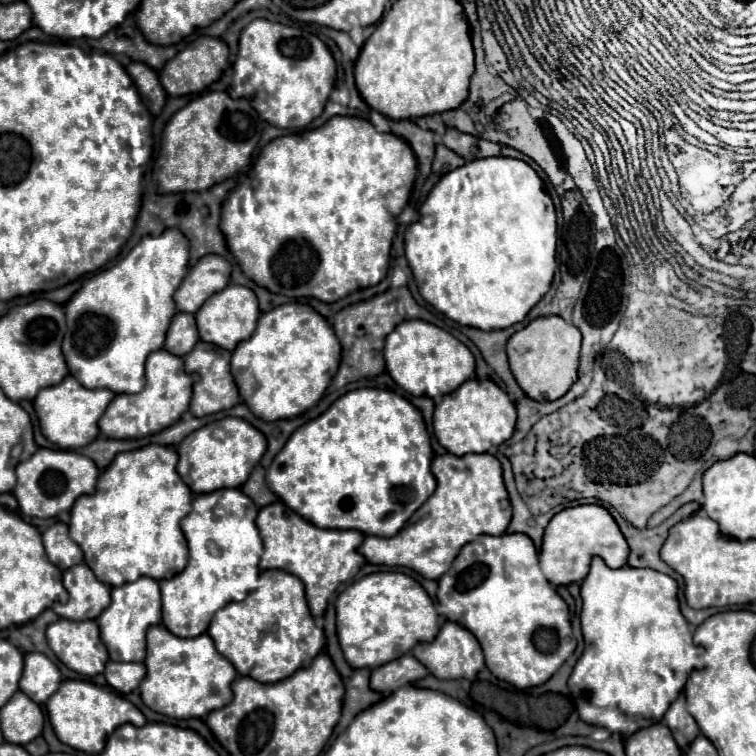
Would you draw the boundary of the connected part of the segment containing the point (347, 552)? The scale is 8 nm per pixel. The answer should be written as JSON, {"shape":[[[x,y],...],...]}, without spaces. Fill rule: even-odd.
{"shape":[[[275,502],[261,508],[257,516],[257,528],[265,546],[259,568],[261,570],[275,568],[301,578],[301,582],[305,584],[309,610],[315,618],[323,616],[327,600],[339,588],[339,584],[353,580],[359,568],[365,564],[365,558],[359,552],[359,546],[363,544],[361,532],[317,528],[311,522],[303,520],[297,512],[287,508],[283,502]]]}

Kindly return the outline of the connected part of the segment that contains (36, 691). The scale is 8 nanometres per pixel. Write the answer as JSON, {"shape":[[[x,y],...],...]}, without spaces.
{"shape":[[[39,652],[25,654],[25,668],[19,680],[19,690],[31,696],[37,704],[43,704],[61,684],[59,668]]]}

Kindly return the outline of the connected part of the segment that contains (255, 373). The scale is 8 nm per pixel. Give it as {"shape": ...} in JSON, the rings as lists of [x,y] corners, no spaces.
{"shape":[[[305,304],[277,306],[259,316],[249,340],[231,354],[231,374],[249,410],[265,420],[287,420],[309,410],[337,374],[341,346],[331,326]]]}

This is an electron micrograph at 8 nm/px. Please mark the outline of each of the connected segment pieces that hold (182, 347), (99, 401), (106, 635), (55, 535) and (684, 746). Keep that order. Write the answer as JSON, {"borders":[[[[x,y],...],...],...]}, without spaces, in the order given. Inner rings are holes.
{"borders":[[[[177,312],[171,322],[171,328],[167,330],[165,350],[175,356],[185,356],[187,352],[191,352],[191,348],[197,344],[197,340],[199,340],[199,334],[195,328],[195,316]]],[[[67,376],[61,384],[39,390],[37,398],[33,400],[33,408],[39,418],[41,432],[49,442],[57,444],[63,450],[77,450],[91,444],[97,438],[99,434],[97,422],[103,416],[107,404],[113,400],[113,396],[115,394],[107,392],[105,388],[101,390],[83,388],[73,376]]],[[[139,578],[135,582],[111,588],[111,606],[97,618],[99,636],[109,652],[111,660],[143,662],[145,660],[145,634],[147,628],[161,622],[161,592],[159,584],[151,578]]],[[[57,522],[57,524],[49,526],[43,532],[43,544],[45,544],[45,550],[47,550],[49,560],[59,570],[67,570],[67,568],[83,562],[83,552],[69,538],[69,530],[67,530],[67,526],[63,522]]],[[[679,694],[679,698],[671,704],[667,714],[663,716],[663,724],[669,726],[675,742],[683,752],[687,752],[691,742],[701,734],[699,726],[695,724],[695,718],[685,708],[685,694]]]]}

